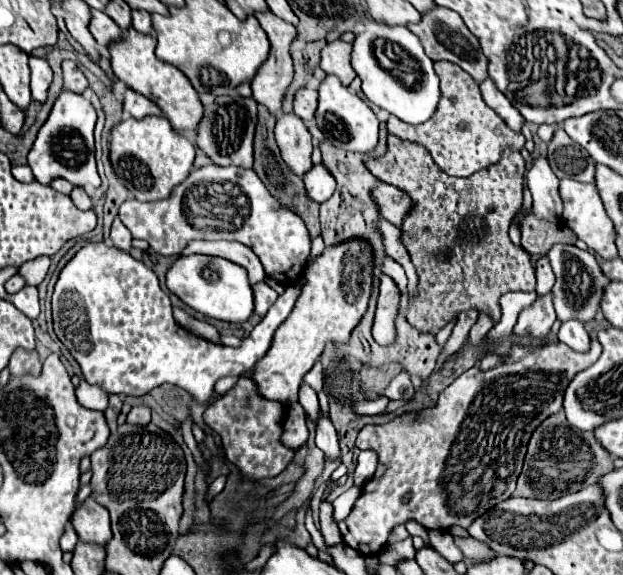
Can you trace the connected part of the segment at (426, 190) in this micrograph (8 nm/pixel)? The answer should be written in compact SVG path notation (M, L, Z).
M387 135L387 153L383 157L365 159L365 167L379 181L395 185L397 189L401 189L411 197L411 209L401 223L401 243L409 251L419 277L417 295L409 299L409 311L405 315L415 329L423 333L439 331L463 309L485 311L493 317L493 321L499 321L501 295L509 291L535 289L535 271L529 263L529 253L525 253L523 247L515 247L509 241L509 225L523 203L521 191L523 191L525 161L519 151L505 149L499 163L471 175L469 179L459 179L459 177L445 175L435 165L431 153L423 145L413 141L403 141L395 135Z

